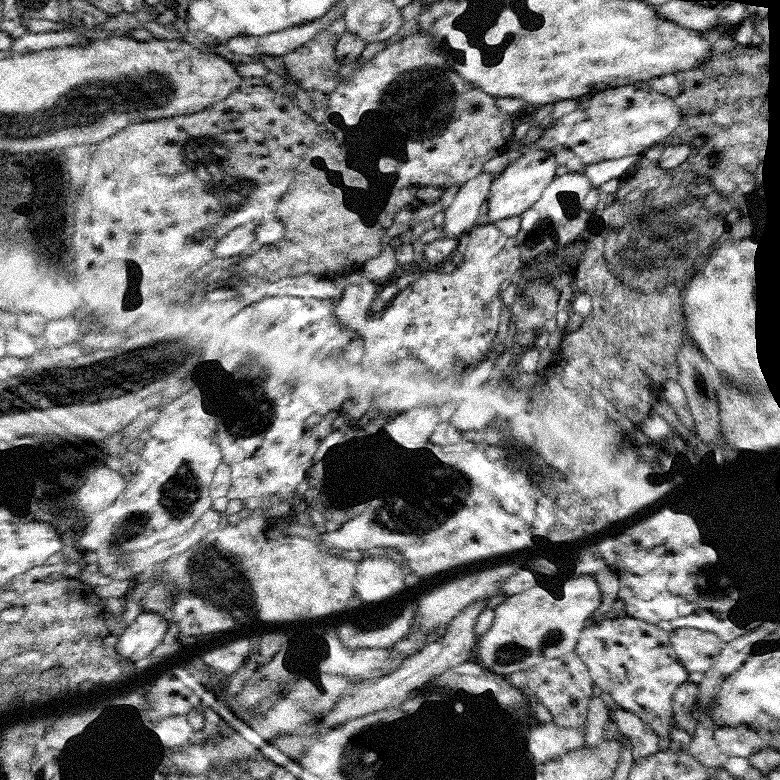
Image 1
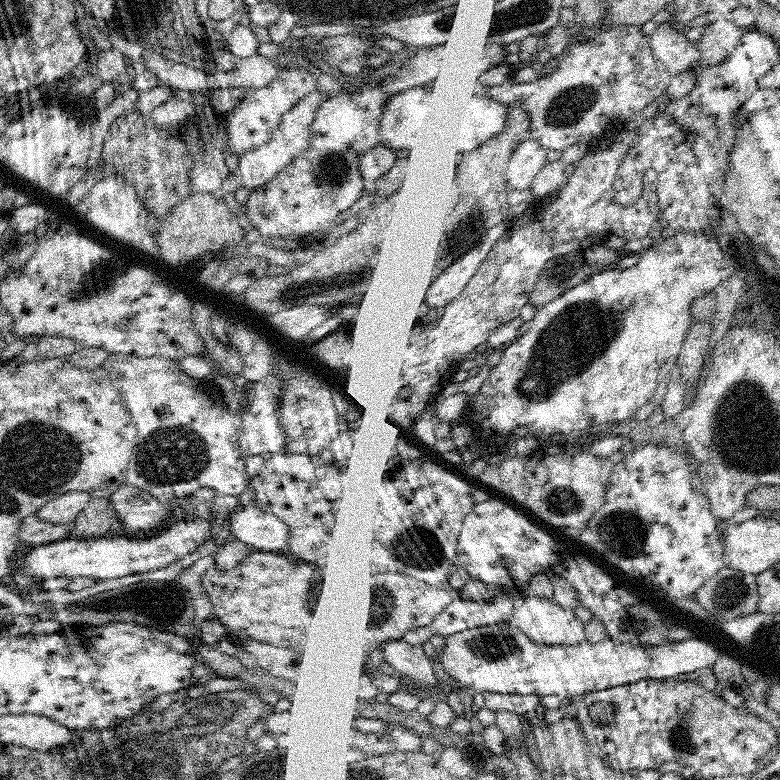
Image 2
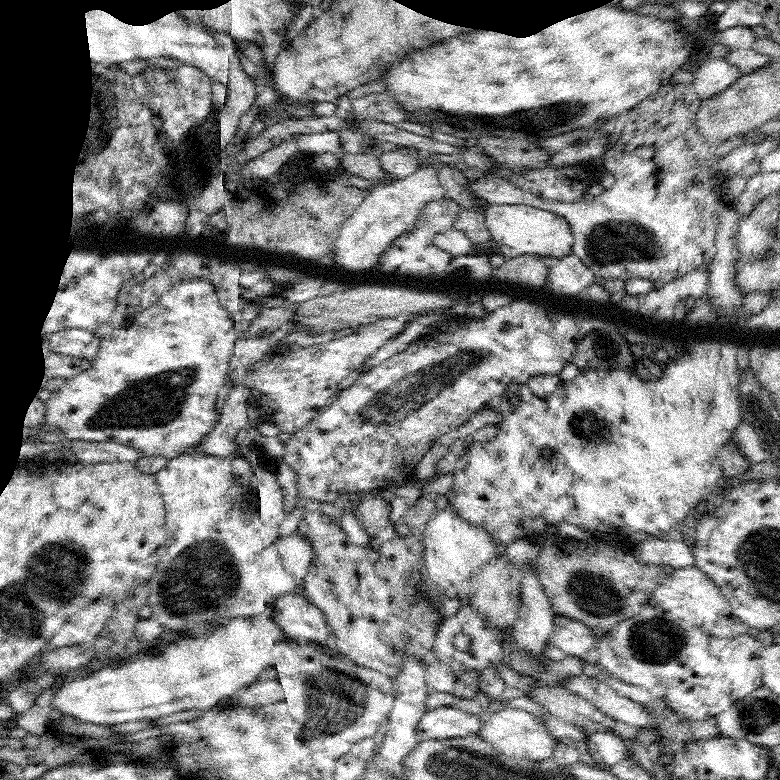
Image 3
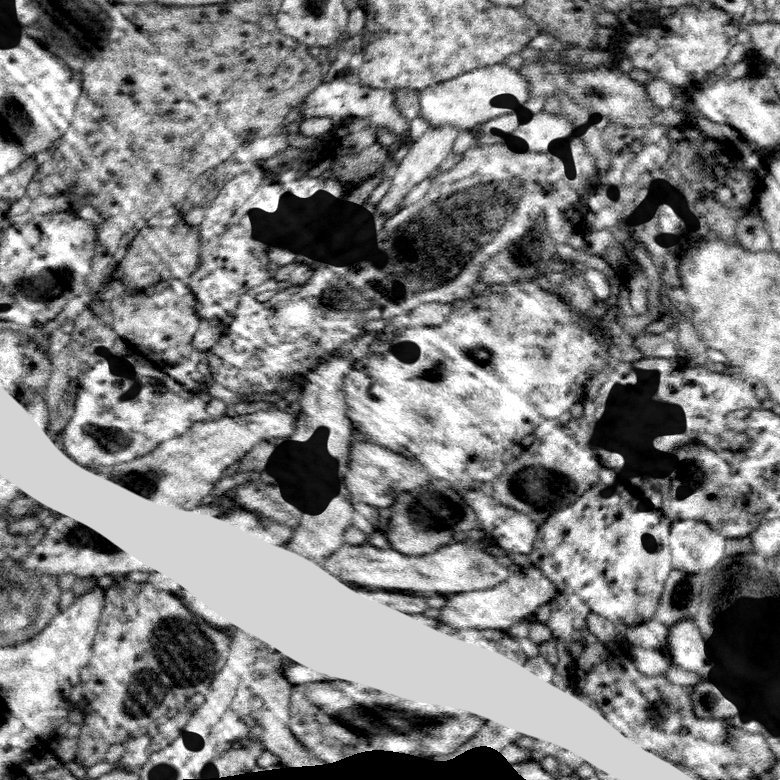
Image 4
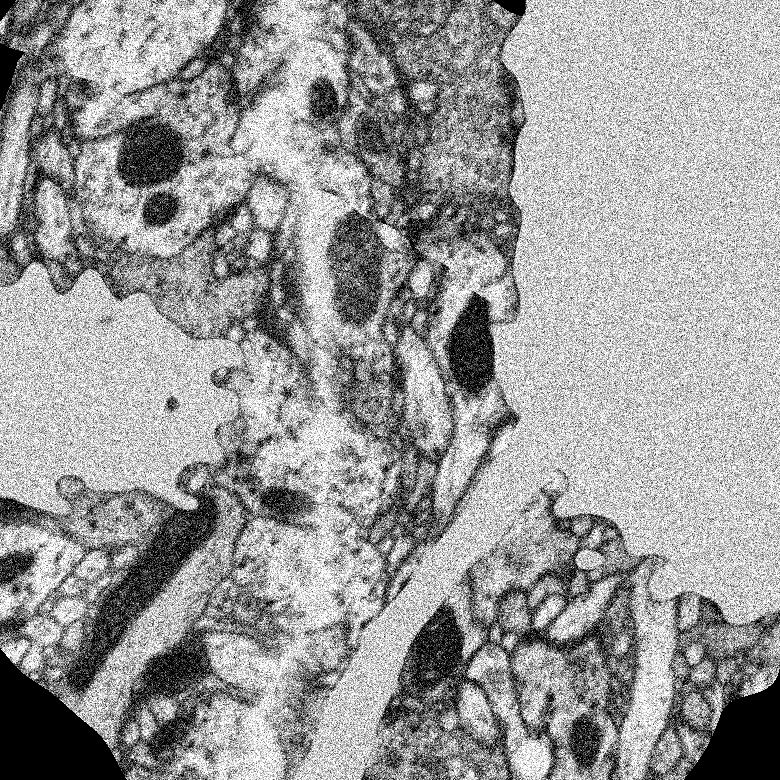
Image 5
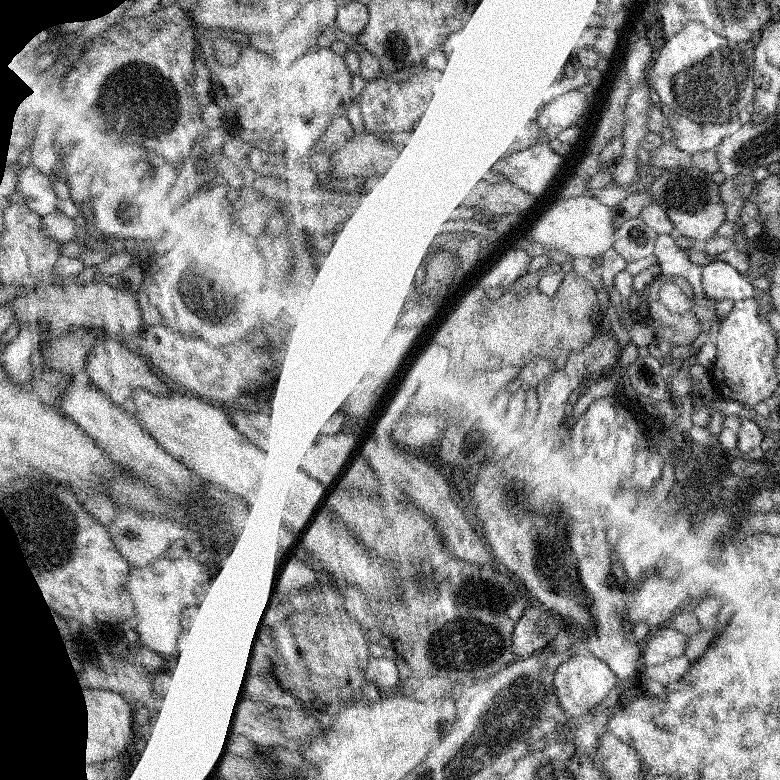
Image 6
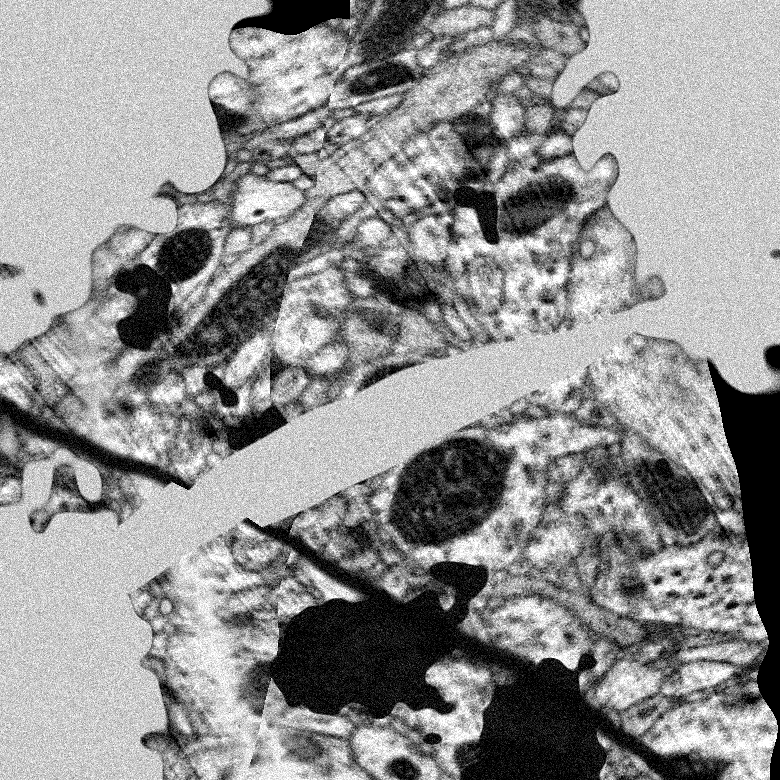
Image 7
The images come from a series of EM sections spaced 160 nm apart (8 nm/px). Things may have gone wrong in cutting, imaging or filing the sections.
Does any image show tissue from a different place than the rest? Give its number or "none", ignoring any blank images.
6

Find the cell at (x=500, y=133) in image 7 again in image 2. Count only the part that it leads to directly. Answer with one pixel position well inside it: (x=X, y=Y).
(x=672, y=49)

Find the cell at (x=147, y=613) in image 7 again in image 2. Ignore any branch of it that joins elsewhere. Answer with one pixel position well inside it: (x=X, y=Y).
(x=260, y=434)

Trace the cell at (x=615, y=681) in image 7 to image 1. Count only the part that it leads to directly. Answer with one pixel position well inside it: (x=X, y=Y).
(x=699, y=650)

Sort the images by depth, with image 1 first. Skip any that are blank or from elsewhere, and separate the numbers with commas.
1, 5, 4, 3, 2, 7

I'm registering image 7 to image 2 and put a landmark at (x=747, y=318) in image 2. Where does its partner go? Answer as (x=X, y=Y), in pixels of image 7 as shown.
(x=614, y=485)

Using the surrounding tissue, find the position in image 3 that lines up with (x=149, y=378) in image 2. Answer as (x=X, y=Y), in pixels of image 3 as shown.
(x=188, y=486)

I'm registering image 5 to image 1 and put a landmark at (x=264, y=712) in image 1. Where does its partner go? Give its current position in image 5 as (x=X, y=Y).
(x=636, y=635)

